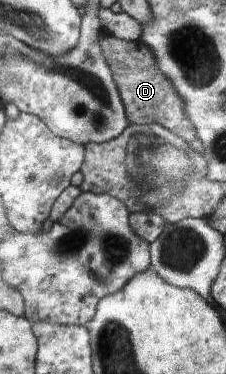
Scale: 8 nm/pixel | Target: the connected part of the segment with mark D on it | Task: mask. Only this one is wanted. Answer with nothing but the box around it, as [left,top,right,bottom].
[100,34,196,140]

